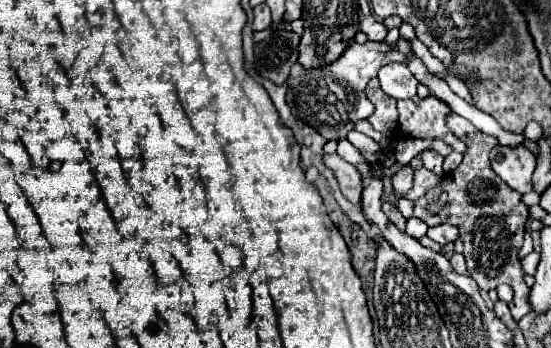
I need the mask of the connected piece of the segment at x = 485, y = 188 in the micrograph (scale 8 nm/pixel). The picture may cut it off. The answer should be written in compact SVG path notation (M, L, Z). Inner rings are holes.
M451 115L447 119L449 129L461 137L467 143L467 151L463 155L461 165L445 175L443 189L449 193L447 203L441 207L437 215L429 213L429 203L439 197L437 191L425 193L423 199L415 201L415 211L413 215L425 221L429 227L439 225L439 223L449 223L459 229L459 237L465 243L465 259L467 259L467 269L469 275L477 281L479 289L491 291L497 289L497 285L507 283L513 287L515 297L509 303L513 317L519 321L523 315L529 313L527 297L529 297L529 287L525 285L523 277L523 267L519 259L519 249L523 245L523 235L525 235L525 221L529 219L529 207L521 201L521 195L511 189L489 165L489 149L497 145L497 137L487 135L479 131L473 123L459 115Z

